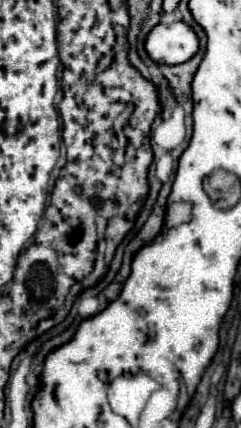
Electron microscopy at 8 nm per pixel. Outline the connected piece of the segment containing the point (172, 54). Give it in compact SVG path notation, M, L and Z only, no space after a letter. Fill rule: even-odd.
M182 20L174 24L160 22L148 32L144 48L150 60L158 64L176 66L188 62L198 52L198 36Z

